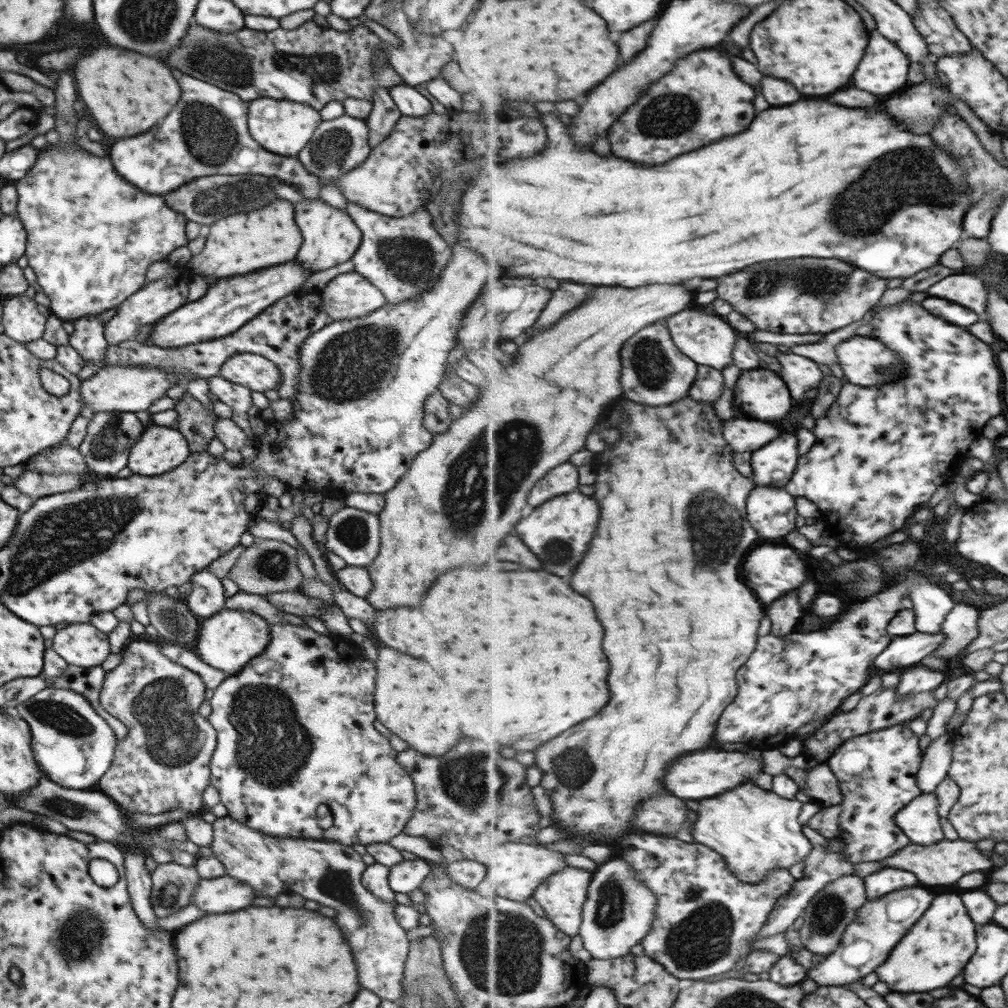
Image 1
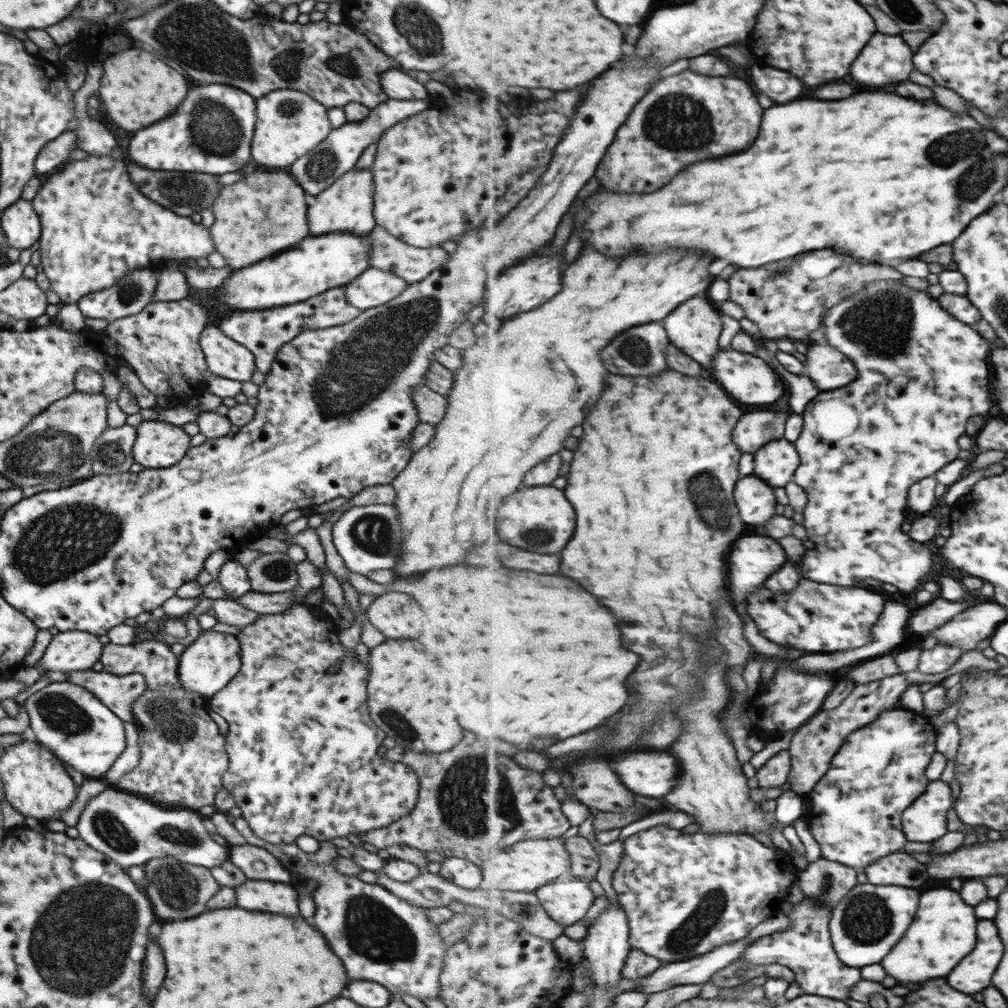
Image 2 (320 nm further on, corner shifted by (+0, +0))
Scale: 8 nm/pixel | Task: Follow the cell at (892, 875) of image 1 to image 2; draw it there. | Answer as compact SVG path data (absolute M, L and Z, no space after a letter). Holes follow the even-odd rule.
M905 852L881 858L879 862L867 866L864 872L868 882L877 886L897 884L907 888L919 888L929 880L927 866Z

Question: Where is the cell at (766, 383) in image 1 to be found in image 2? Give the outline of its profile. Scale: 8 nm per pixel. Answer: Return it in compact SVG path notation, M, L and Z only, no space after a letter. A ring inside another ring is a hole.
M723 350L719 352L719 358L713 364L713 376L717 378L719 384L731 394L732 398L737 398L743 404L765 404L765 402L777 402L785 394L785 386L781 376L759 356L753 354L743 354L737 350Z

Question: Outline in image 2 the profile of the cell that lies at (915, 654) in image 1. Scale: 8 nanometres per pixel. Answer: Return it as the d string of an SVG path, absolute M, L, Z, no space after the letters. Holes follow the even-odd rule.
M979 604L955 616L949 624L940 626L932 634L941 643L969 652L981 640L991 638L995 628L1007 620L1007 608L1001 604Z

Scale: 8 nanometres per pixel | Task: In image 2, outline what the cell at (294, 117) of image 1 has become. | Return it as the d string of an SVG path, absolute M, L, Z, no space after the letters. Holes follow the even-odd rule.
M277 89L255 99L256 121L251 158L263 166L289 166L313 146L325 140L332 129L327 120L326 108L300 90Z

